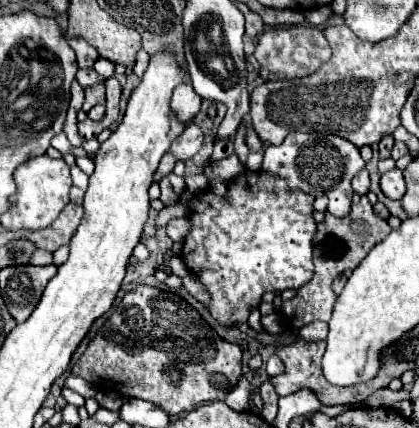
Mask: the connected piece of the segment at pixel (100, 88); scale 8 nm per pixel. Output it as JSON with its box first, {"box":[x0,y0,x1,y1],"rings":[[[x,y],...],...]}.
{"box":[82,83,106,113],"rings":[[[100,83],[100,85],[90,85],[90,87],[84,89],[84,93],[86,93],[86,99],[84,99],[84,103],[82,103],[82,111],[86,111],[86,113],[88,113],[94,105],[104,105],[104,101],[106,101],[104,83]]]}

